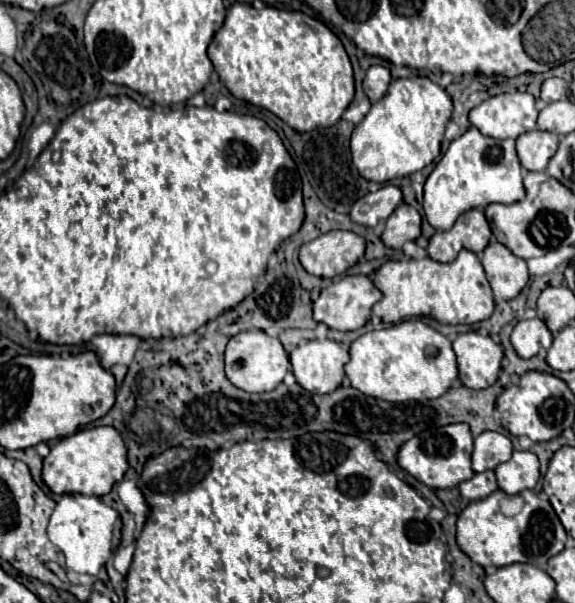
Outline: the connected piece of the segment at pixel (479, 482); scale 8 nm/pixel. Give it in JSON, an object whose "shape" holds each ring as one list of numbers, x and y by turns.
{"shape":[[487,470,487,472,475,474,471,480,461,482,459,484,459,494,463,498,467,498,467,500,479,500,479,498,489,496,497,488,499,486,497,486,497,480,495,480,495,472,493,470]]}

